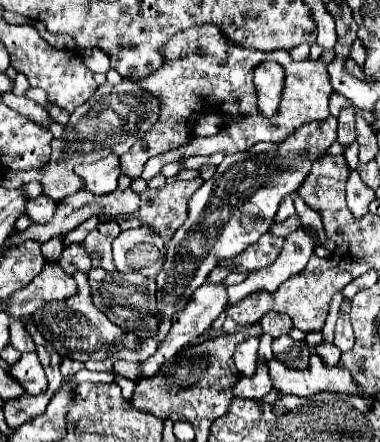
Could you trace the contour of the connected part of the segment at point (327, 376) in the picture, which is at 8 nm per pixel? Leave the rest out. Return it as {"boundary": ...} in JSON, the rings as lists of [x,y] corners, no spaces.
{"boundary":[[[317,354],[310,357],[309,370],[291,370],[275,356],[263,358],[259,356],[257,364],[265,364],[271,376],[273,390],[279,396],[295,394],[295,396],[313,396],[317,392],[345,392],[359,394],[353,378],[343,368],[327,368]]]}

